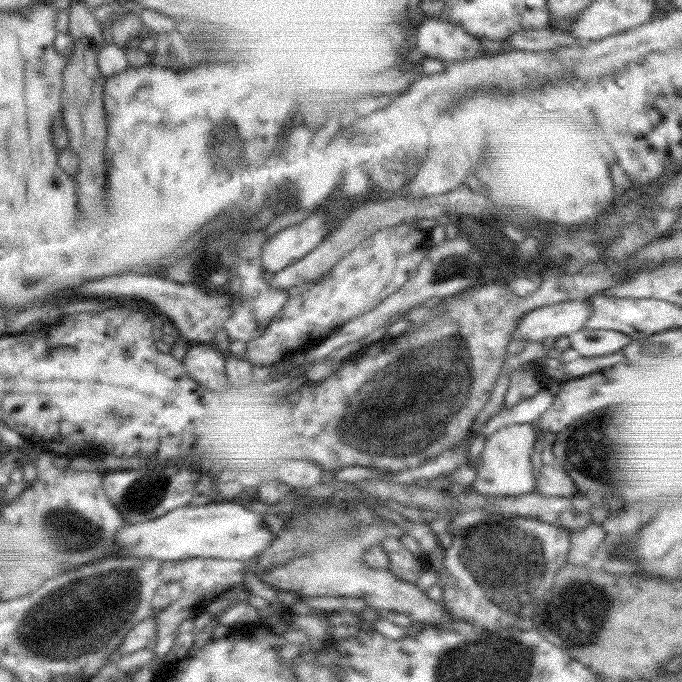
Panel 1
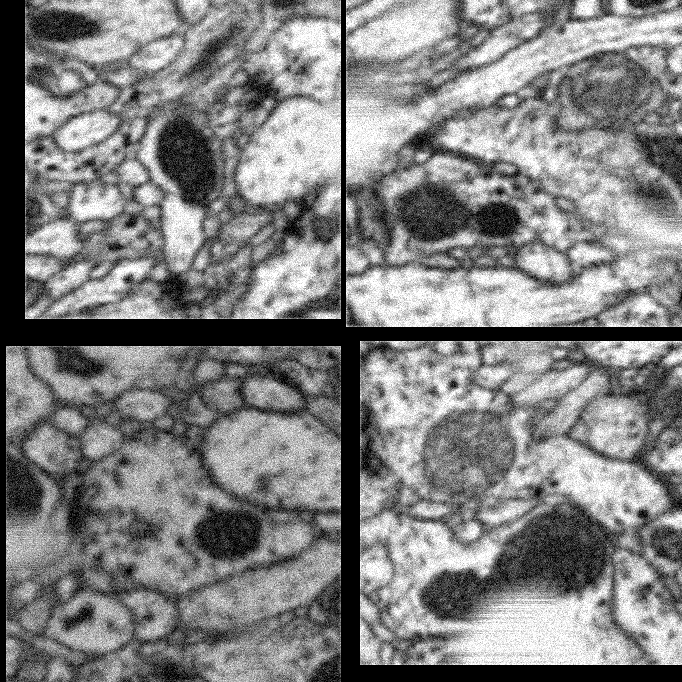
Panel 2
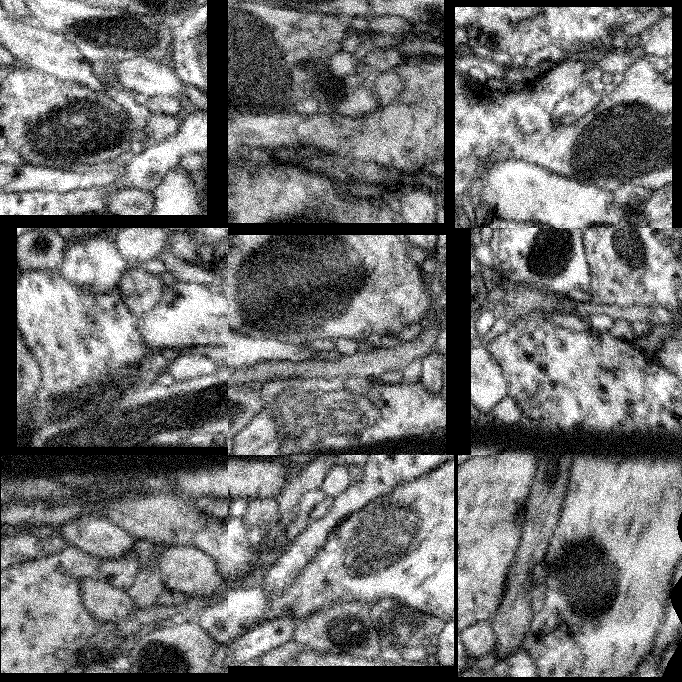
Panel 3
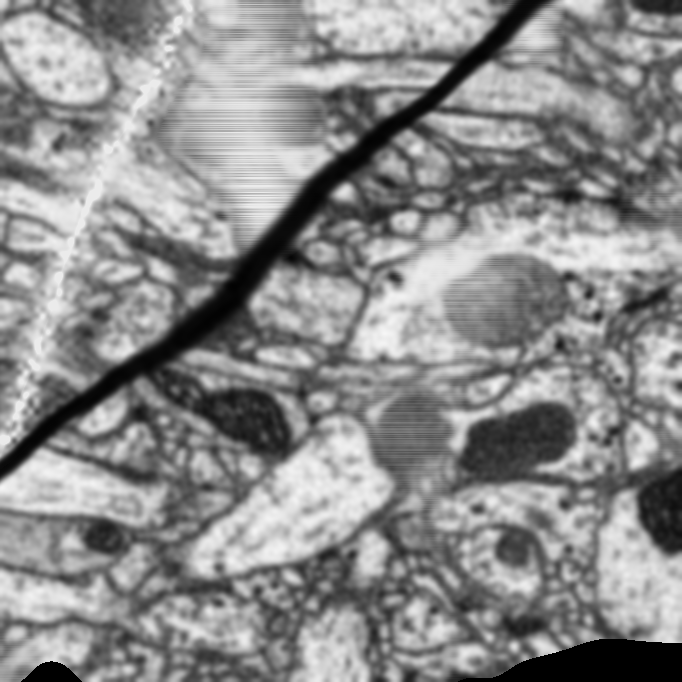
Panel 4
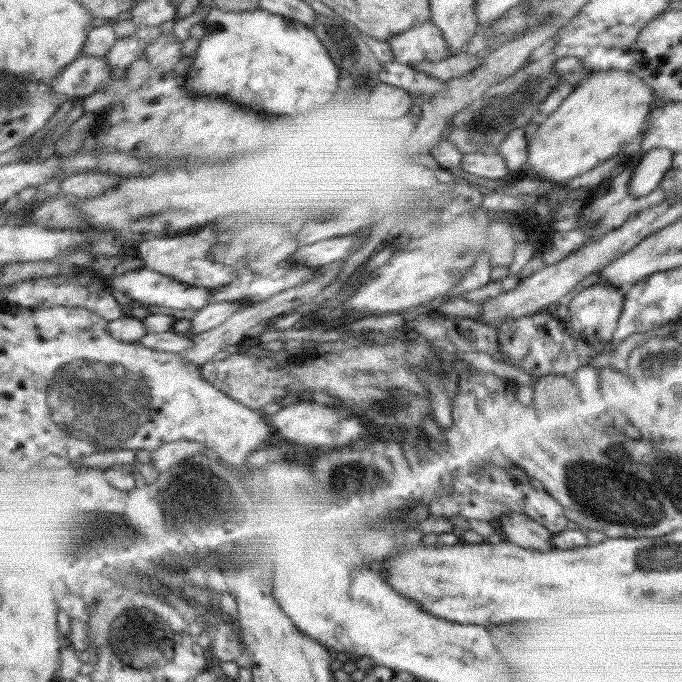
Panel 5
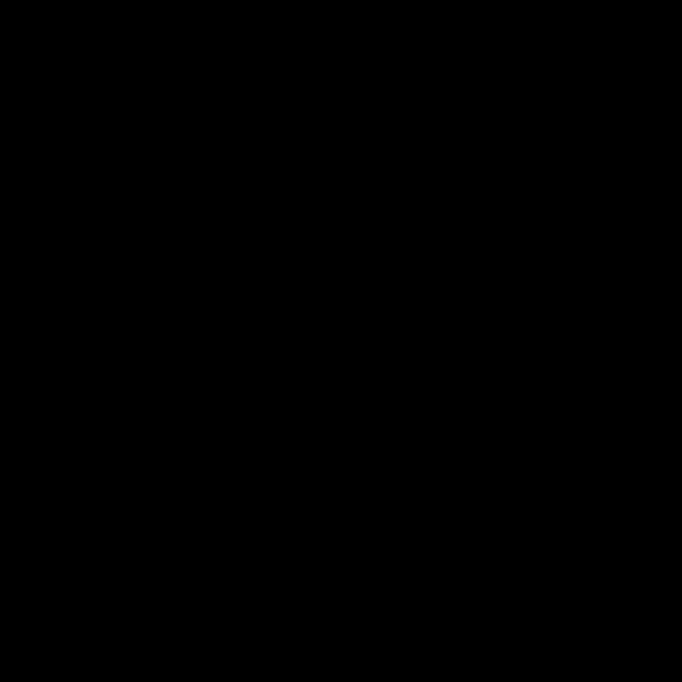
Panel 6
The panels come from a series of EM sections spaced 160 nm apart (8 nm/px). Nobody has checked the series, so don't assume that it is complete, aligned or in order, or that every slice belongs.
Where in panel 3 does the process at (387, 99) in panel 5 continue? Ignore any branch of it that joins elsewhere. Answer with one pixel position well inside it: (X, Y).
(185, 569)

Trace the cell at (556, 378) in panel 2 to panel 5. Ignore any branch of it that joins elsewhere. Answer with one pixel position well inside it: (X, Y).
(210, 317)

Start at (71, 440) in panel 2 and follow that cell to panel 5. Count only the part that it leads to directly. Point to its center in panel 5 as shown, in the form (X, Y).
(85, 76)

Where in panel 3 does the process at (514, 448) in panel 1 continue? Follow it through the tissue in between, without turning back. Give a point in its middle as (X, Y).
(175, 202)

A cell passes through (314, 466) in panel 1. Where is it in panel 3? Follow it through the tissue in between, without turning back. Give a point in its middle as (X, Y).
(418, 210)

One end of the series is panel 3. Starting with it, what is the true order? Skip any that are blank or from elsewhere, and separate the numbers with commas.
3, 1, 4, 5, 2

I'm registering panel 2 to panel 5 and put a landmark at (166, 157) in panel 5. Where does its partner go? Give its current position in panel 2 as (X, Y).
(178, 565)

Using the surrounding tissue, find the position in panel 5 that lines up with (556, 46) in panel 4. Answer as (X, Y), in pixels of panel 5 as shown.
(24, 174)

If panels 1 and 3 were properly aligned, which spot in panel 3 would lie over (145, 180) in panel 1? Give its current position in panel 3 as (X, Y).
(470, 531)

